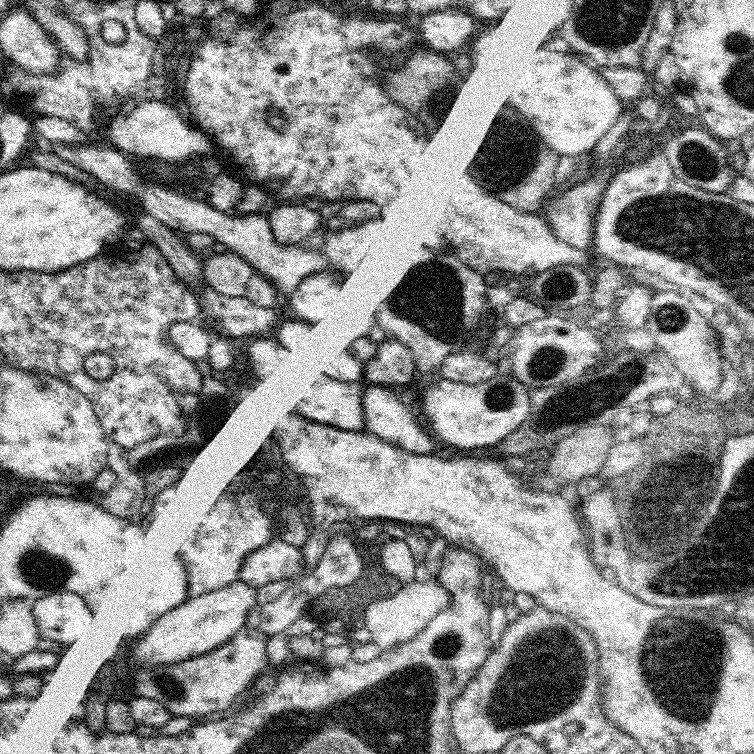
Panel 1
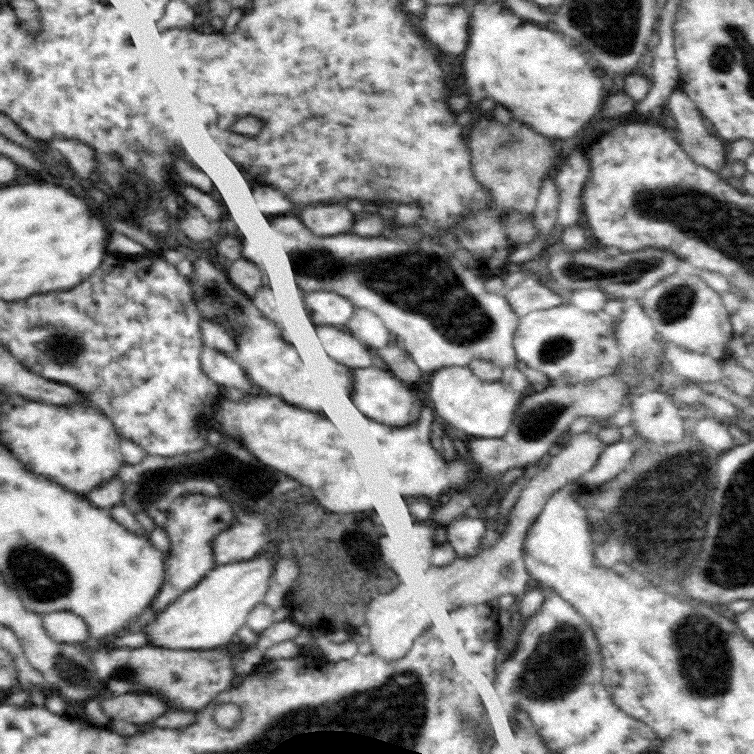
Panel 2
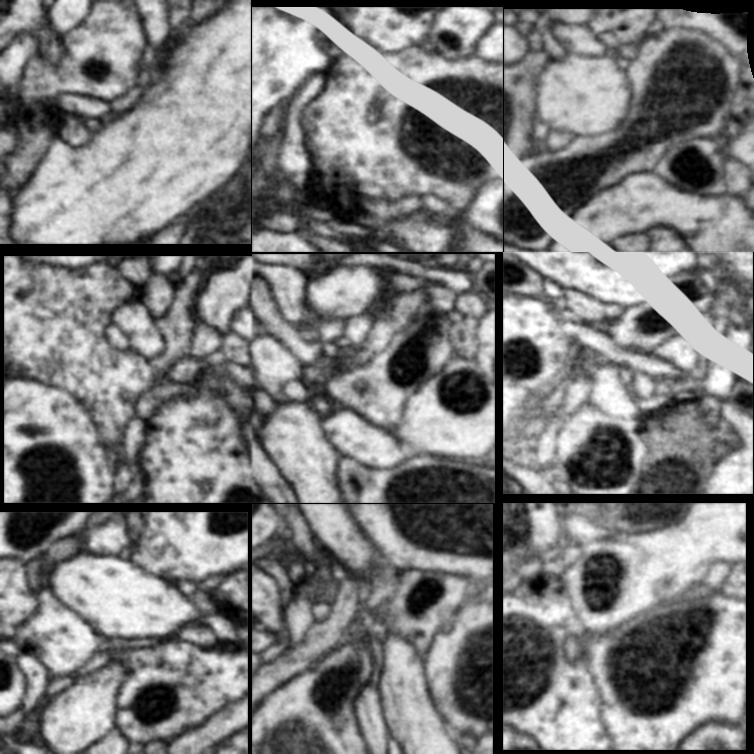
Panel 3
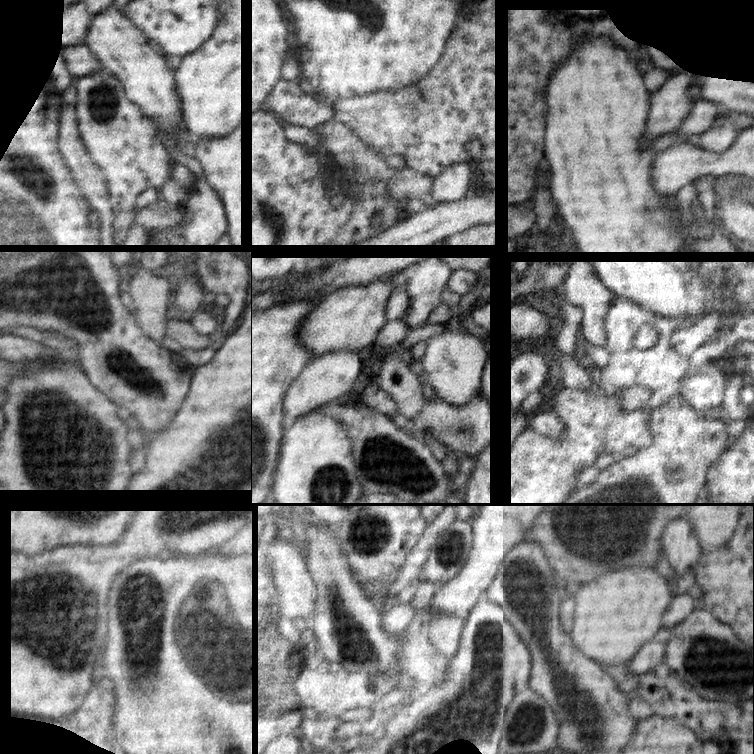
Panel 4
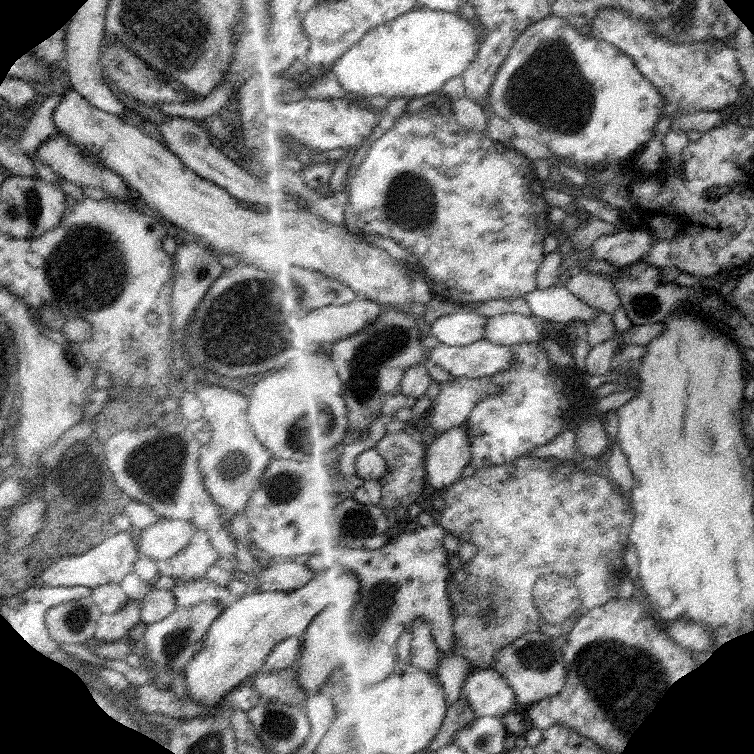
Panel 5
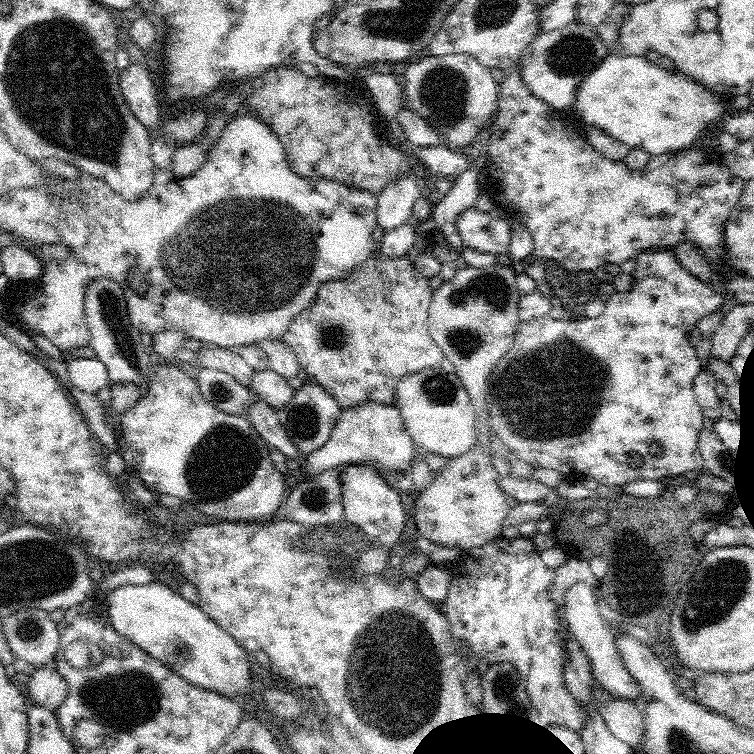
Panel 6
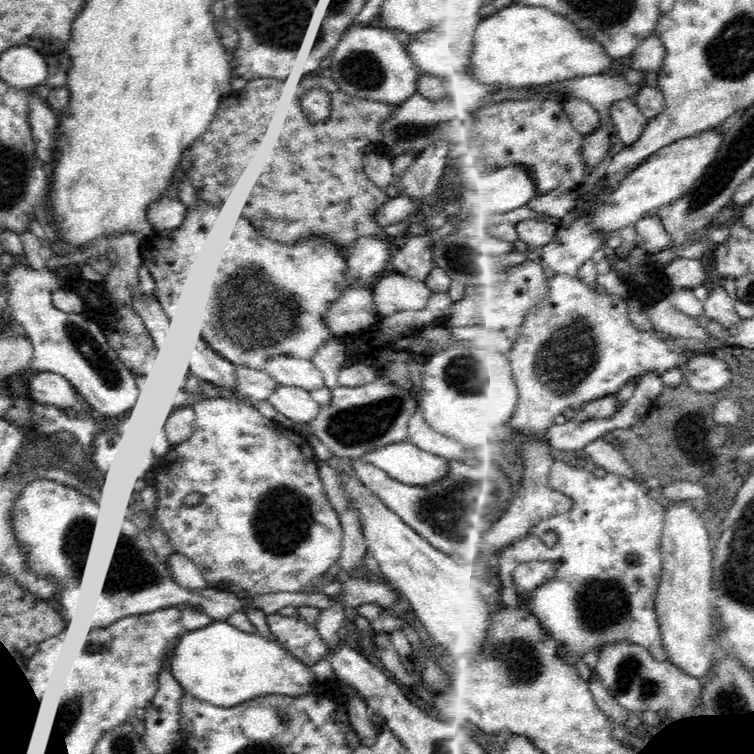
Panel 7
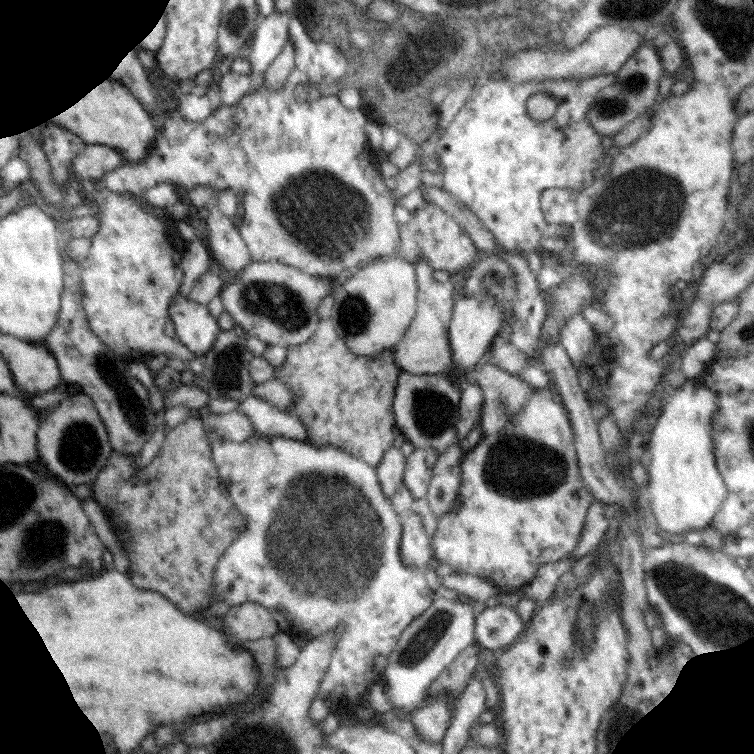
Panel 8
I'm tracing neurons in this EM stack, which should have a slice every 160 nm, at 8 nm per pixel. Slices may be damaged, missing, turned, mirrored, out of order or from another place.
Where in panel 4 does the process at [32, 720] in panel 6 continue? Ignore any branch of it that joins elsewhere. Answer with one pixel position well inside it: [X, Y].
[120, 47]

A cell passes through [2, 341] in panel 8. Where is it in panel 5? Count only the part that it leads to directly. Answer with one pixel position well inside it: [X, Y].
[484, 692]

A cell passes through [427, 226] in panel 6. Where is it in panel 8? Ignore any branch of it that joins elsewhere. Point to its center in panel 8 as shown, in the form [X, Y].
[226, 367]

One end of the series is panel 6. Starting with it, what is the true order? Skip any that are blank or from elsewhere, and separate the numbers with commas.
6, 8, 7, 5, 3, 4, 1, 2

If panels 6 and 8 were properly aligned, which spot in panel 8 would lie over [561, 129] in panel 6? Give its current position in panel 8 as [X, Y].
[73, 323]

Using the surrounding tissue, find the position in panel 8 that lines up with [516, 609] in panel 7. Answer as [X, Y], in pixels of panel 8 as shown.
[586, 207]

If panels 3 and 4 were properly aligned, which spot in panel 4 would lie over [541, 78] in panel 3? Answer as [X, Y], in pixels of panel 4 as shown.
[635, 589]

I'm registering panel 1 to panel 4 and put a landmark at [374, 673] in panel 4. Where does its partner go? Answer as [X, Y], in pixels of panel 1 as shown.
[671, 332]

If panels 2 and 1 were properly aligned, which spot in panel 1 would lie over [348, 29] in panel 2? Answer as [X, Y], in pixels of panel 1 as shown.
[328, 28]

